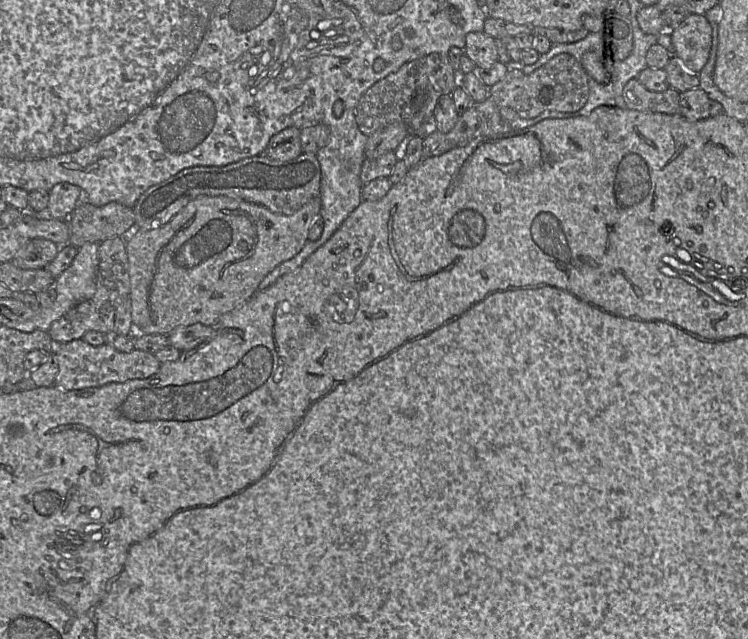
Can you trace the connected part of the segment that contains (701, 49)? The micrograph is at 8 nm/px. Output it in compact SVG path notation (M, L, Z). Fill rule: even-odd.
M688 14L671 30L673 56L686 70L698 74L709 59L712 28L705 15Z

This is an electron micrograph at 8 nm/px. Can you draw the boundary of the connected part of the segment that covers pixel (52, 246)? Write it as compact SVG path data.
M31 239L12 262L21 269L45 268L56 257L59 248L60 246L48 239Z

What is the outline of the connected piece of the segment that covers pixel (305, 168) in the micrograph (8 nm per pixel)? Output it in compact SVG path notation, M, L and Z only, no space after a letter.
M263 153L225 166L194 166L152 186L136 201L135 228L161 226L201 195L226 196L261 205L273 213L291 215L315 197L320 197L321 167L316 154L302 153L288 161L273 160Z

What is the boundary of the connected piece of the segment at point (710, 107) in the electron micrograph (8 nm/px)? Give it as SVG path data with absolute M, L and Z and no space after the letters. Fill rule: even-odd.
M694 88L680 93L680 115L688 121L699 121L722 114L723 106L708 97L701 88Z

